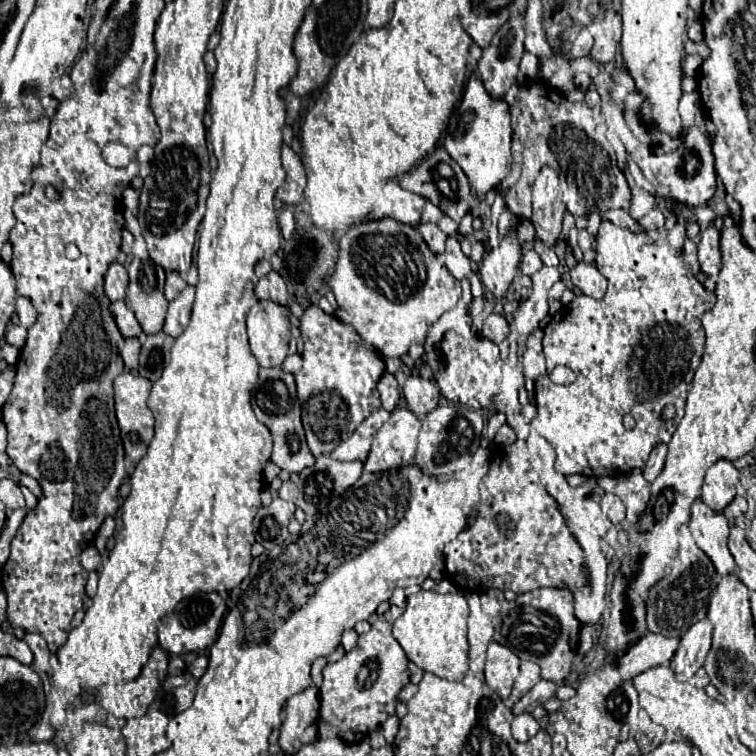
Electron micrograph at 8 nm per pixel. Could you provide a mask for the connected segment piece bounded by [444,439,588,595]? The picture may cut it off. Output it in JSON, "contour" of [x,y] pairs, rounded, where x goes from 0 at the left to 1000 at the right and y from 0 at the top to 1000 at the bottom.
{"contour":[[[683,583],[677,589],[659,591],[659,604],[648,610],[646,626],[640,628],[635,639],[635,665],[630,673],[630,681],[622,687],[622,665],[611,668],[619,694],[616,700],[587,724],[587,747],[593,755],[595,769],[619,784],[635,787],[646,779],[677,779],[683,787],[696,784],[709,776],[762,776],[772,787],[778,787],[772,747],[775,734],[762,710],[751,702],[749,687],[743,684],[738,668],[733,660],[725,657],[720,644],[712,639],[712,631],[701,620],[698,612],[698,597],[693,583]]]}

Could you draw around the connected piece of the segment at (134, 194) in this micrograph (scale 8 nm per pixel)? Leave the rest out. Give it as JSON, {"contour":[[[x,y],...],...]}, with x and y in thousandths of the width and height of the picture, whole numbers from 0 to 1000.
{"contour":[[[168,247],[161,257],[161,266],[164,266],[164,274],[171,275],[179,280],[183,278],[184,254],[173,247]]]}

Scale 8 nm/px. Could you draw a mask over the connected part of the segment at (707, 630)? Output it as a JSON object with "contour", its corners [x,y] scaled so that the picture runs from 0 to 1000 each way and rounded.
{"contour":[[[937,819],[923,821],[918,829],[907,835],[886,877],[897,901],[913,901],[923,890],[939,861],[939,848],[942,848],[942,827]]]}

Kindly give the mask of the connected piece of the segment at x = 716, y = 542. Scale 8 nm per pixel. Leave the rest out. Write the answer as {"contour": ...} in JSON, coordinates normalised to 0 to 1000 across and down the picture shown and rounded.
{"contour":[[[918,663],[910,702],[918,721],[944,745],[952,761],[971,755],[971,737],[963,729],[966,694],[955,679],[944,679],[931,665]]]}

